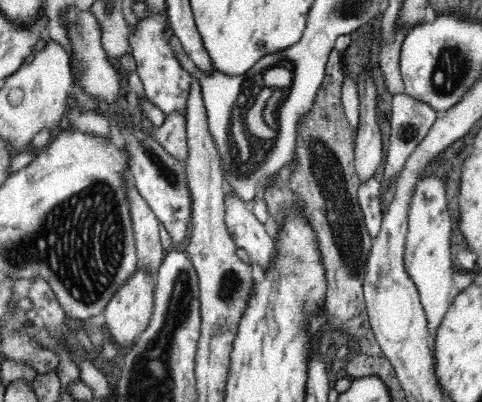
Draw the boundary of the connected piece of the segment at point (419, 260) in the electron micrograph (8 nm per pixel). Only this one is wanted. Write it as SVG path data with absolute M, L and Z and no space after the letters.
M425 177L415 189L412 207L408 212L409 234L404 247L406 271L412 277L421 298L421 304L428 319L428 331L433 340L439 322L444 318L455 300L456 290L452 287L452 276L456 267L452 267L450 237L452 222L448 215L444 182L438 178Z

